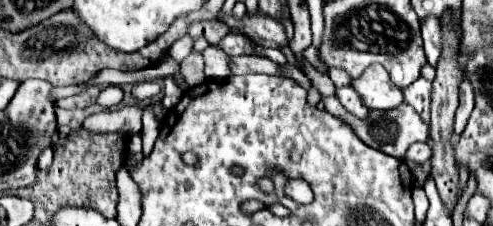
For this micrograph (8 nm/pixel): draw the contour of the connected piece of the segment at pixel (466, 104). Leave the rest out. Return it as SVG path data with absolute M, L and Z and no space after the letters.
M463 79L463 87L459 87L459 107L457 107L457 113L455 113L455 121L453 121L453 135L459 135L465 125L467 125L467 119L471 115L471 109L475 105L475 99L473 99L473 91L471 91L471 85L467 83L467 79Z

